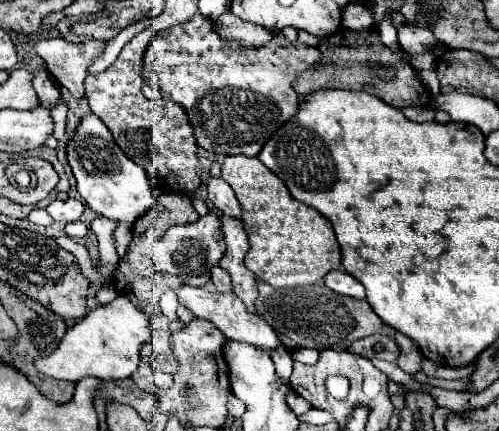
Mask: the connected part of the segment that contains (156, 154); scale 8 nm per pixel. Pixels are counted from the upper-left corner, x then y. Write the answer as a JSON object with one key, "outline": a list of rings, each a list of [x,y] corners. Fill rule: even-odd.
{"outline":[[[146,29],[142,33],[138,33],[128,45],[124,45],[124,49],[120,51],[118,59],[102,73],[96,75],[88,75],[84,85],[86,85],[86,99],[88,105],[92,109],[92,113],[96,117],[100,117],[108,129],[112,131],[112,135],[116,137],[116,143],[120,145],[120,149],[138,165],[144,165],[148,169],[148,175],[158,181],[158,185],[162,185],[164,191],[182,191],[188,189],[188,195],[194,197],[196,189],[202,183],[202,169],[200,169],[200,161],[198,161],[198,145],[194,139],[194,129],[188,121],[188,115],[184,113],[184,109],[172,101],[161,98],[158,102],[150,101],[144,93],[142,93],[142,85],[144,85],[144,53],[148,49],[150,39],[156,35],[156,29]]]}

